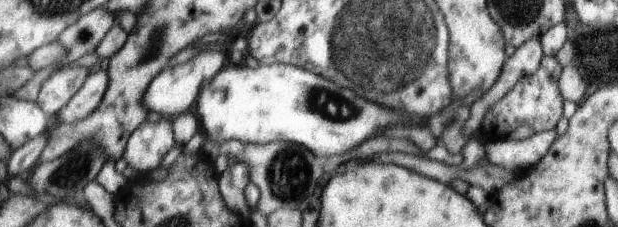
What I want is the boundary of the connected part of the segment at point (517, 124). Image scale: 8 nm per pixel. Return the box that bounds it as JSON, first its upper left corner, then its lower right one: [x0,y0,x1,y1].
[480,55,565,141]

